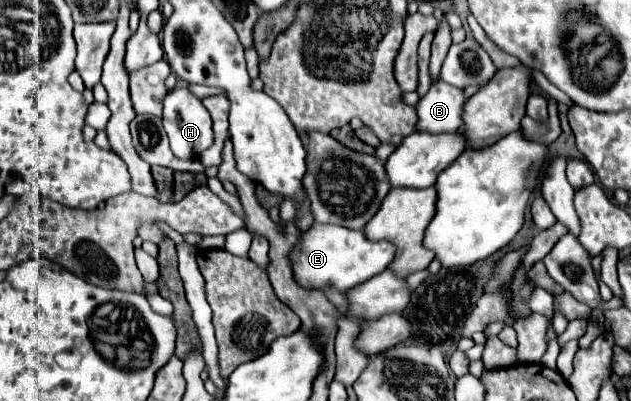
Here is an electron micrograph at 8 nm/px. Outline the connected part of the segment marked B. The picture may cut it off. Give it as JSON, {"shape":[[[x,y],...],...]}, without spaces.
{"shape":[[[438,81],[430,87],[430,91],[420,97],[416,105],[418,125],[416,131],[426,133],[454,133],[462,125],[462,105],[464,105],[462,89],[446,85]]]}

